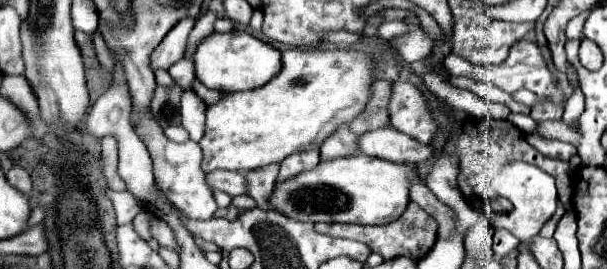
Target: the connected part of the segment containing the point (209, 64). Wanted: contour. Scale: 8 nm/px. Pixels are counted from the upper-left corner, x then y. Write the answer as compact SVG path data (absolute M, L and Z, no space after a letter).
M237 30L227 34L215 32L197 46L193 54L193 62L195 62L197 78L207 88L229 94L229 92L241 92L241 90L253 90L257 86L265 86L269 78L275 78L277 70L281 70L281 52L247 32L237 32Z

